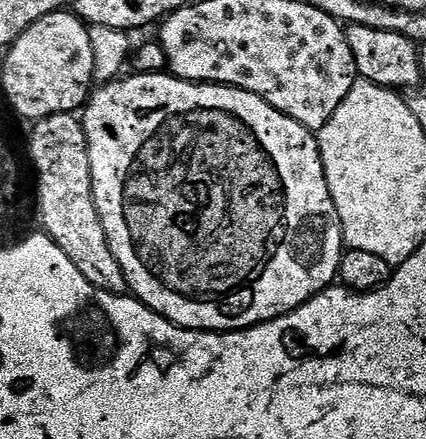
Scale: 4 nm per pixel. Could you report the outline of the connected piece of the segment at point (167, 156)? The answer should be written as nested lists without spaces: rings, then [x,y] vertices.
[[[159,72],[117,78],[97,87],[82,112],[94,202],[106,230],[108,248],[114,258],[118,258],[131,295],[159,316],[166,317],[171,324],[192,328],[195,332],[237,332],[240,328],[252,328],[292,312],[337,279],[340,257],[346,251],[342,222],[324,177],[319,139],[309,128],[294,122],[294,118],[274,110],[274,106],[258,98],[258,94],[250,94],[241,88],[227,88],[224,84],[198,84],[188,78],[179,80],[168,75]]]

